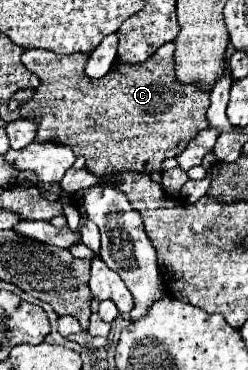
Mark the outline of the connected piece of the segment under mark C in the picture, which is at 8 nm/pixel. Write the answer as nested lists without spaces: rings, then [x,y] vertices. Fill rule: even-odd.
[[[174,44],[160,46],[146,62],[142,64],[124,64],[114,62],[110,74],[100,80],[86,76],[85,65],[90,53],[74,53],[60,56],[50,50],[26,50],[22,54],[22,64],[40,78],[40,86],[30,102],[26,102],[20,112],[24,118],[38,120],[38,138],[36,142],[56,142],[66,144],[74,150],[76,156],[86,158],[86,170],[96,176],[122,174],[122,172],[162,172],[166,158],[178,156],[190,140],[204,128],[208,128],[206,110],[210,106],[210,92],[202,90],[196,84],[180,84],[174,74]]]

